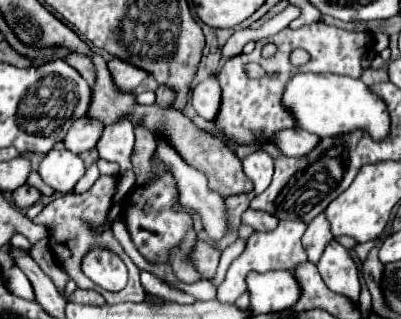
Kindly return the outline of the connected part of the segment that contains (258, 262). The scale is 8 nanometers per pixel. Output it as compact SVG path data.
M278 222L276 229L271 232L254 232L248 242L246 250L230 264L224 282L218 286L218 300L220 302L236 302L246 292L246 276L250 272L268 272L268 270L294 270L296 264L306 260L306 252L302 248L302 234L306 232L306 224L302 222Z

